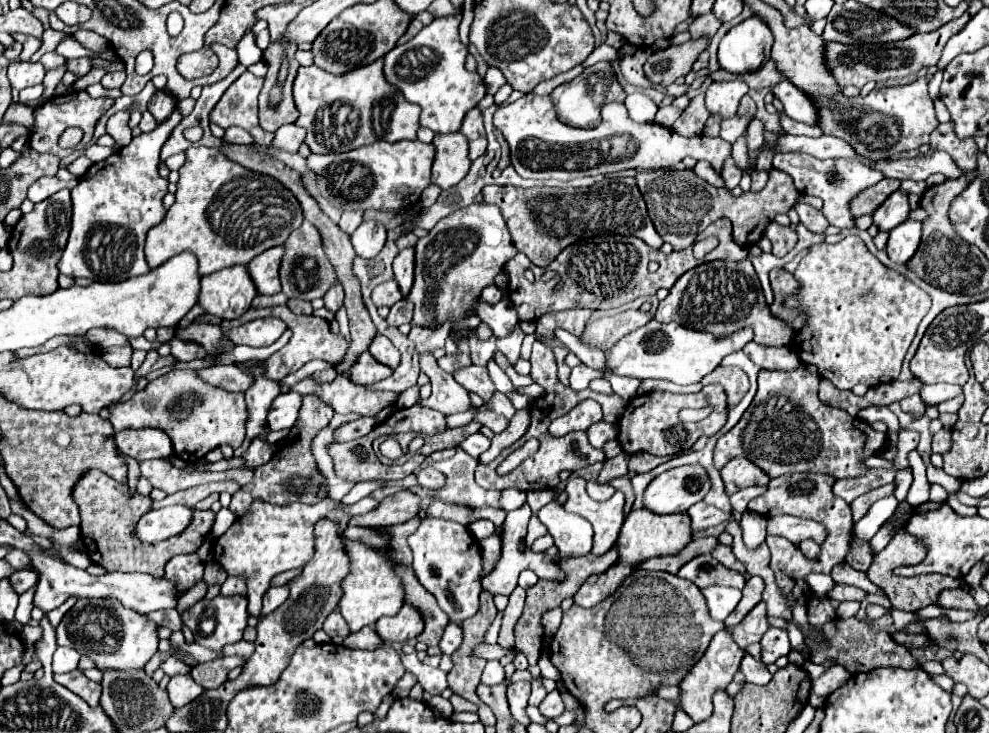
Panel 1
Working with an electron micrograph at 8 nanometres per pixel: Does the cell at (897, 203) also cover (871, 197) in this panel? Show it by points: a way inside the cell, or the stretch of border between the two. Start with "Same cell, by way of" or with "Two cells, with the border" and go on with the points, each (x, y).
Two cells, with the border (872, 215), (873, 212), (893, 192), (896, 192), (899, 189)

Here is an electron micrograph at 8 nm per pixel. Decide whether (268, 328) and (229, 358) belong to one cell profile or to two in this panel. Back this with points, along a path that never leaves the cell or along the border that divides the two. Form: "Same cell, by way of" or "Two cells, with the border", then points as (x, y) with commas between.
Two cells, with the border (236, 345), (247, 345), (255, 348), (268, 347), (277, 342), (277, 340), (279, 340), (279, 338), (283, 336), (283, 333), (288, 329), (288, 327)

